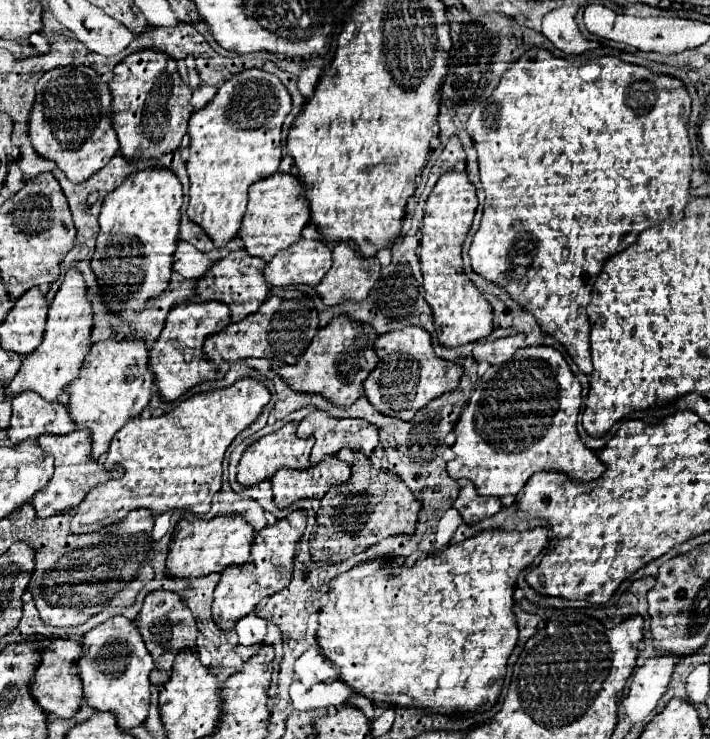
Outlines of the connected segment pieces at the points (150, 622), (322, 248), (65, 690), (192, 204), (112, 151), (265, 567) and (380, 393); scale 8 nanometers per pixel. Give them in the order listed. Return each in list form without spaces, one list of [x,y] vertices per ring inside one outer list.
[[[152,591],[146,595],[142,603],[142,611],[138,615],[138,629],[144,637],[146,649],[156,661],[156,669],[150,675],[150,681],[154,685],[162,685],[168,681],[172,671],[172,659],[180,649],[194,649],[196,647],[196,619],[190,615],[190,609],[180,603],[178,595],[172,591]]]
[[[298,239],[288,249],[278,251],[264,269],[264,279],[270,285],[318,285],[332,267],[332,251],[324,241]]]
[[[54,639],[50,645],[42,649],[42,661],[36,669],[30,691],[46,713],[54,713],[56,717],[70,719],[76,715],[78,707],[82,705],[82,683],[78,675],[80,655],[82,655],[82,645],[72,639]]]
[[[246,69],[242,73],[232,75],[232,79],[224,81],[216,97],[204,109],[192,113],[188,123],[190,159],[186,163],[190,177],[188,217],[206,231],[206,235],[214,241],[216,247],[222,247],[226,241],[236,237],[240,221],[246,211],[248,187],[278,171],[282,159],[280,131],[290,109],[292,109],[290,93],[276,75],[266,73],[262,69]]]
[[[86,65],[54,67],[36,85],[28,133],[38,155],[52,159],[72,183],[82,183],[102,169],[116,153],[118,139],[110,123],[112,95],[100,75]]]
[[[302,509],[292,511],[286,519],[280,519],[274,525],[266,525],[256,533],[256,539],[252,543],[252,561],[246,563],[246,567],[226,567],[226,571],[222,571],[212,603],[212,617],[220,629],[224,631],[232,629],[238,619],[246,617],[256,609],[262,597],[268,597],[290,583],[296,543],[300,541],[304,527],[306,513]]]
[[[416,325],[380,335],[374,343],[374,349],[378,355],[378,365],[368,375],[364,383],[364,393],[380,413],[398,417],[402,421],[410,421],[414,413],[426,407],[430,399],[456,389],[462,377],[462,367],[452,361],[440,359],[432,351],[430,333]]]

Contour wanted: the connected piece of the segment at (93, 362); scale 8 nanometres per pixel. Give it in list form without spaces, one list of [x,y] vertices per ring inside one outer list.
[[[134,335],[124,337],[118,341],[110,337],[108,341],[94,343],[88,351],[78,379],[70,383],[70,403],[68,411],[70,417],[76,421],[78,429],[88,427],[92,431],[92,457],[98,459],[102,453],[108,451],[112,437],[124,427],[124,423],[140,415],[142,409],[148,405],[154,387],[154,373],[148,359],[148,349],[142,339],[134,339]]]

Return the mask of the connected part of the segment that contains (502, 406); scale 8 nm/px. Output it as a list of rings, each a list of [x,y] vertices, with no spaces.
[[[530,345],[514,353],[512,359],[498,367],[490,367],[478,381],[468,405],[458,421],[458,437],[452,445],[456,457],[448,461],[448,475],[452,479],[470,479],[480,495],[518,495],[528,477],[536,471],[556,469],[568,473],[578,481],[598,479],[604,473],[604,465],[598,455],[588,449],[576,429],[578,413],[582,407],[582,387],[570,371],[562,353],[548,345]]]

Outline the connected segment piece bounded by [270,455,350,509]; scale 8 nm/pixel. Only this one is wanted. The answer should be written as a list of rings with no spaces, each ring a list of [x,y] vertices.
[[[330,455],[322,459],[322,463],[310,465],[308,469],[302,471],[282,469],[274,473],[274,477],[270,479],[274,491],[274,503],[280,509],[284,509],[302,497],[322,499],[330,487],[346,483],[348,477],[350,477],[350,465],[342,463],[336,455]]]

